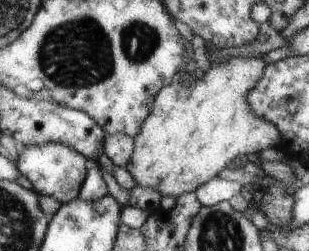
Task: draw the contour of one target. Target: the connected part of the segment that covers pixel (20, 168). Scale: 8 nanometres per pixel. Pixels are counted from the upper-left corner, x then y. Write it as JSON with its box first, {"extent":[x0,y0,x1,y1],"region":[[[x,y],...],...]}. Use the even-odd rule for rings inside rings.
{"extent":[16,141,89,204],"region":[[[50,141],[20,148],[16,170],[19,175],[27,177],[37,195],[55,198],[60,204],[64,204],[78,198],[78,193],[89,170],[88,162],[89,160],[85,156],[73,148]]]}

